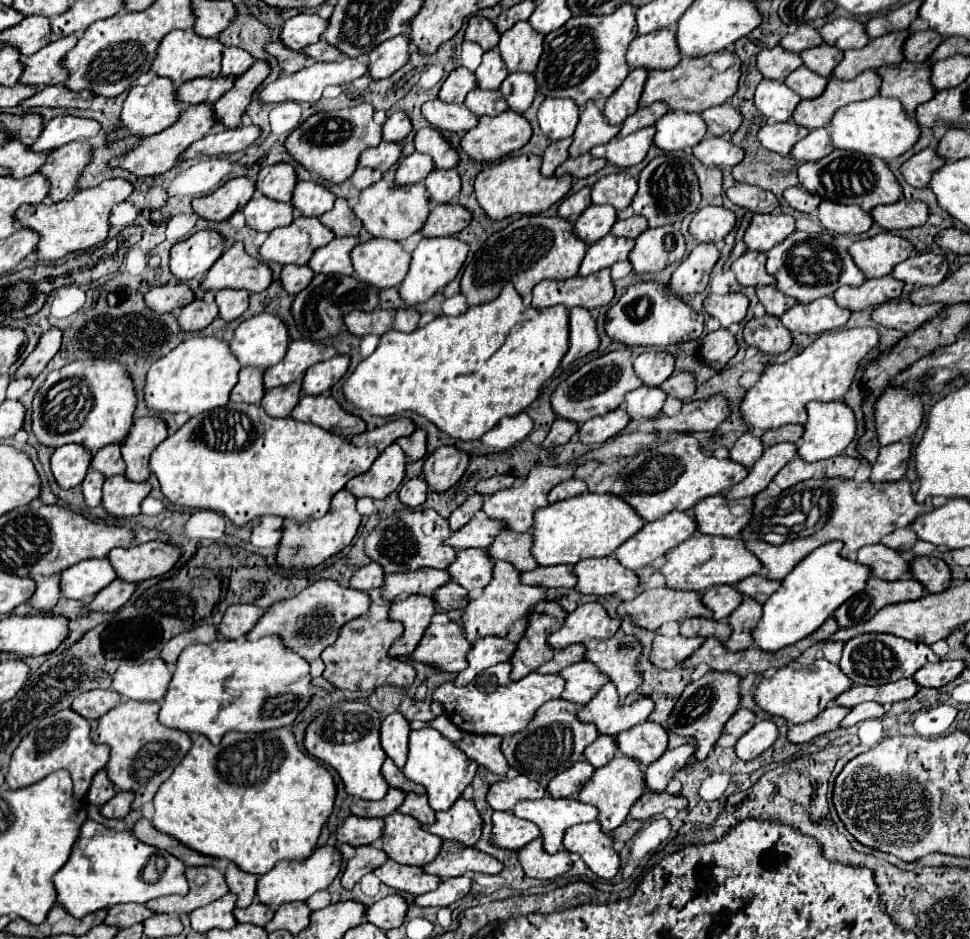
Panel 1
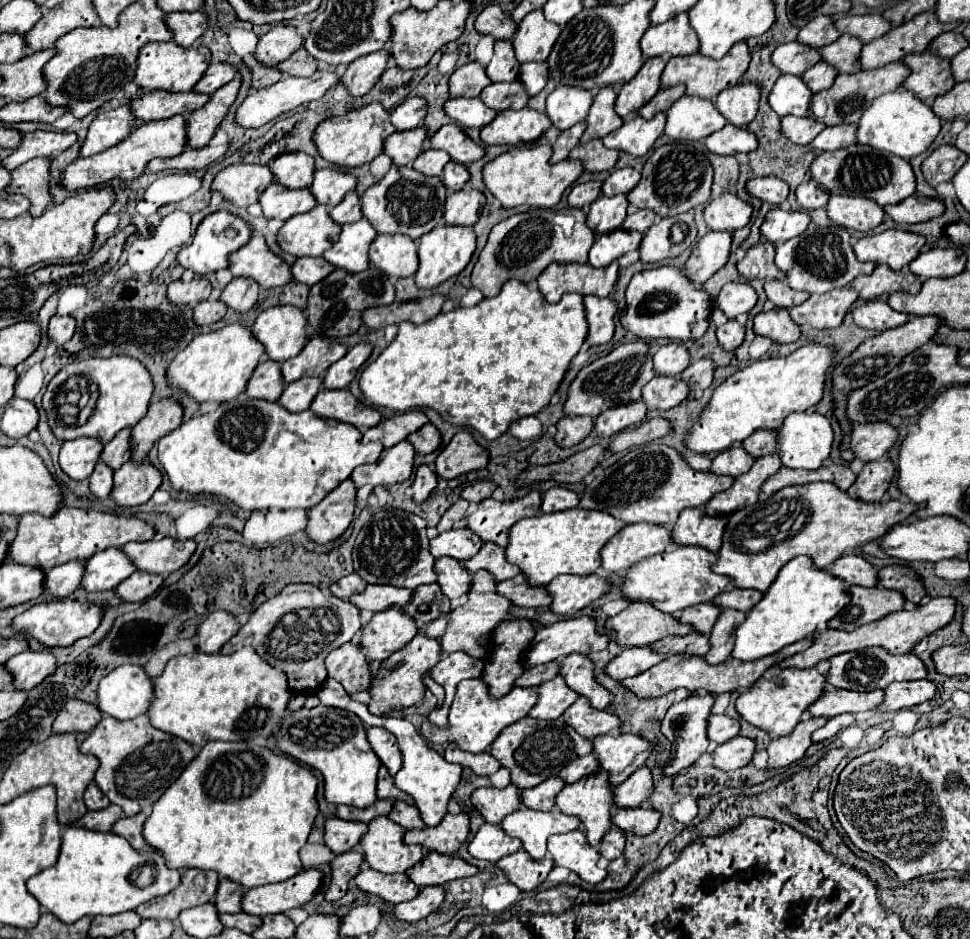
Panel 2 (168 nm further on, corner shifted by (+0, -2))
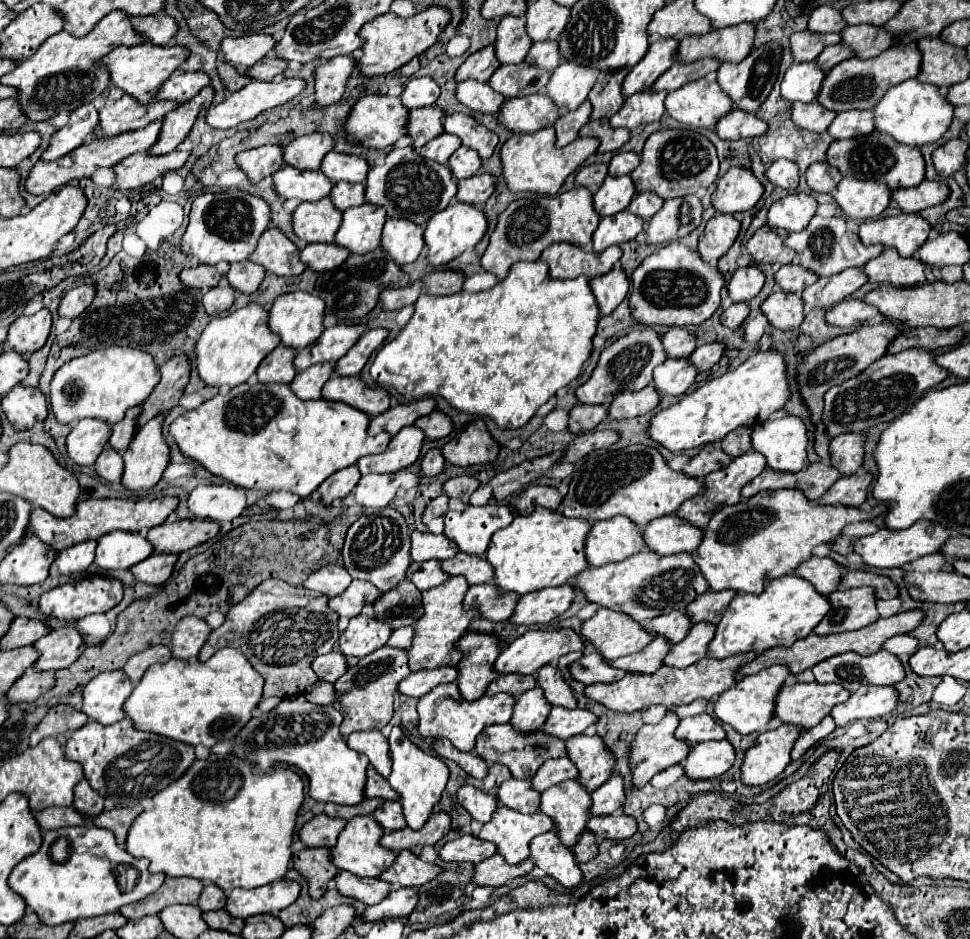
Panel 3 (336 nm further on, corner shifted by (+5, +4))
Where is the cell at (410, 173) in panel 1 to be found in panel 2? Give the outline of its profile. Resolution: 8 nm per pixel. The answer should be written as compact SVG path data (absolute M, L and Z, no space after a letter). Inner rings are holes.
M430 148L430 150L422 152L422 154L416 158L414 168L418 168L418 172L422 172L422 174L426 174L426 176L442 176L442 170L444 170L444 166L446 166L448 162L450 162L448 152Z

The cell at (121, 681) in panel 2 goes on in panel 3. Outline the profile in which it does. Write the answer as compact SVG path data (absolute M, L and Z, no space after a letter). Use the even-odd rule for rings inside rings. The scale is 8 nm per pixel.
M107 670L95 676L83 690L83 712L101 724L115 724L125 718L123 704L133 684L123 670Z

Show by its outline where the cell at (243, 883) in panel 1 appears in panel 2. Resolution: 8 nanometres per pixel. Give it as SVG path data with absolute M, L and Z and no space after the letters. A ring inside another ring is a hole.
M220 880L218 890L216 890L216 898L214 898L218 914L222 914L222 912L232 912L232 914L242 912L240 902L242 902L240 884L230 884L228 880Z

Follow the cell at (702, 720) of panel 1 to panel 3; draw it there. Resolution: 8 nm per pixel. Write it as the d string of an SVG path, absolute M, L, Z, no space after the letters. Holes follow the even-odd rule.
M669 710L659 724L647 724L637 732L631 744L633 784L645 786L657 772L679 764L689 754L689 744L675 736L679 716Z

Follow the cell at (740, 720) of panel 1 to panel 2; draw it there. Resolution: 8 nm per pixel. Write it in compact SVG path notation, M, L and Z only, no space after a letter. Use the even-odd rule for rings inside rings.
M724 714L710 716L710 720L708 720L708 740L716 742L716 744L724 744L724 742L732 740L734 736L738 736L738 730L740 730L740 722L732 720Z

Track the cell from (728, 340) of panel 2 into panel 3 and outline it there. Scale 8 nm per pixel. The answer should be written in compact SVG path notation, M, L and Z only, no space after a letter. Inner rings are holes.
M733 304L731 308L727 308L727 310L721 314L721 324L723 324L725 328L735 330L735 328L739 328L739 326L745 322L747 314L749 314L749 306L747 306L747 304Z

